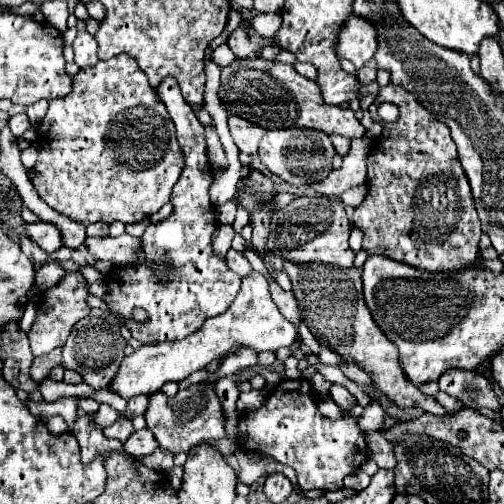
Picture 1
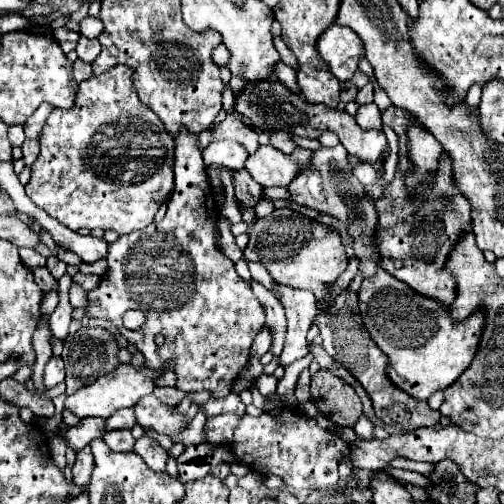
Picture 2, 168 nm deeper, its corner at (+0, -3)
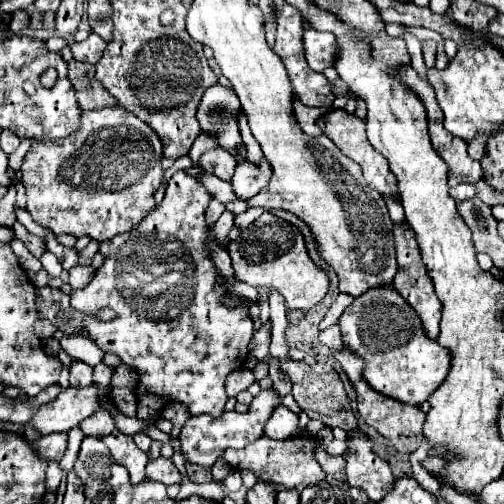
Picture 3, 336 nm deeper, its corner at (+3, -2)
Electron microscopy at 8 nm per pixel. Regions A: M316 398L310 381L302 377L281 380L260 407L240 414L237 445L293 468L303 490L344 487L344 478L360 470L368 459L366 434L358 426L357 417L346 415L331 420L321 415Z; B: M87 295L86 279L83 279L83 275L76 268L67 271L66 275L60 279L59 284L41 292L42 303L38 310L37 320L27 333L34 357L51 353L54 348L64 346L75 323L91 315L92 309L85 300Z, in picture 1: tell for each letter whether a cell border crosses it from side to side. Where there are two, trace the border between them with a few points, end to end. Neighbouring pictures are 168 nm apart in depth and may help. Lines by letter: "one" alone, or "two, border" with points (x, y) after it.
A: one
B: one

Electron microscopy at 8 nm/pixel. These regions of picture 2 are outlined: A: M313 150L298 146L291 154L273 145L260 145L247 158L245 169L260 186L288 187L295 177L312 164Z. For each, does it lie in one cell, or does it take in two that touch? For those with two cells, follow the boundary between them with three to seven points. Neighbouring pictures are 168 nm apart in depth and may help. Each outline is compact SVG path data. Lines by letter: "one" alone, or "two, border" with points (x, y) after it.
A: one

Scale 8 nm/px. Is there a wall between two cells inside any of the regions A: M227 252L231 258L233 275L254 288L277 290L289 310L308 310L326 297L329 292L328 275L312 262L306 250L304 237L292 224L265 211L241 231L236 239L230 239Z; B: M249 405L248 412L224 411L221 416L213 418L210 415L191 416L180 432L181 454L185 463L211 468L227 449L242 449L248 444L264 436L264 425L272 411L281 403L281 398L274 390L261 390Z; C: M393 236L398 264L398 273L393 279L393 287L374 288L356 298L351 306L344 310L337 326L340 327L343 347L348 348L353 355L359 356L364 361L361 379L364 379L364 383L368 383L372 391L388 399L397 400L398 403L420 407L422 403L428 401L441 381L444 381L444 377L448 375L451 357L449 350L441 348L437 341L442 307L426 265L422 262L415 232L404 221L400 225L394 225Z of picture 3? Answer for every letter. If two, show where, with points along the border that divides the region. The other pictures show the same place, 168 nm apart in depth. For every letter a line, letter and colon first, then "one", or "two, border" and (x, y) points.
A: one
B: one
C: two, border (393, 286), (419, 317), (423, 333), (436, 341)

